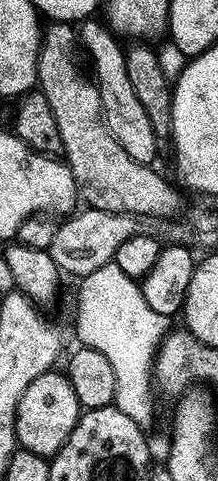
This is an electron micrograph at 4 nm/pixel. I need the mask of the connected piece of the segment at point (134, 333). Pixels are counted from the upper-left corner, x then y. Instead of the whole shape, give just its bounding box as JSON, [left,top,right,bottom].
[77,262,171,428]

